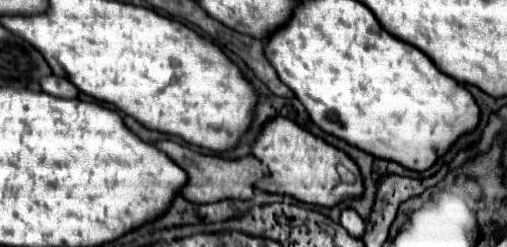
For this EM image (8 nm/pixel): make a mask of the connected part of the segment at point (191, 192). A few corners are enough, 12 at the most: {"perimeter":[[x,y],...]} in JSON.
{"perimeter":[[159,141],[189,183],[197,205],[253,197],[267,167],[255,157],[227,161],[173,141]]}

